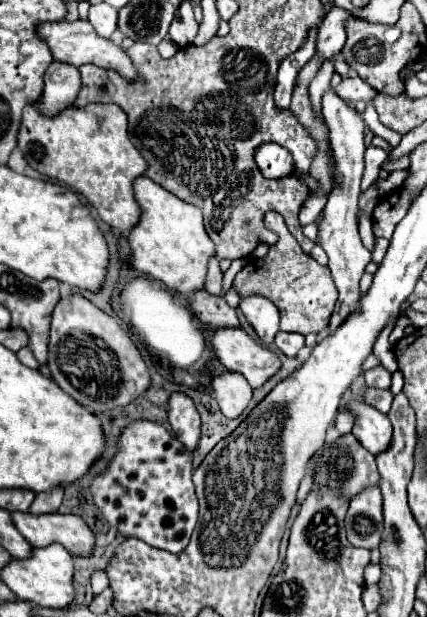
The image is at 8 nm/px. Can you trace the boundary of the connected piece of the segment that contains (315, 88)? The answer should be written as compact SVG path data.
M334 60L322 64L322 68L318 70L316 78L310 82L310 102L312 102L312 110L314 110L314 116L318 120L322 120L322 122L324 122L324 116L320 112L320 98L326 92L326 88L330 88L332 74L334 74Z

